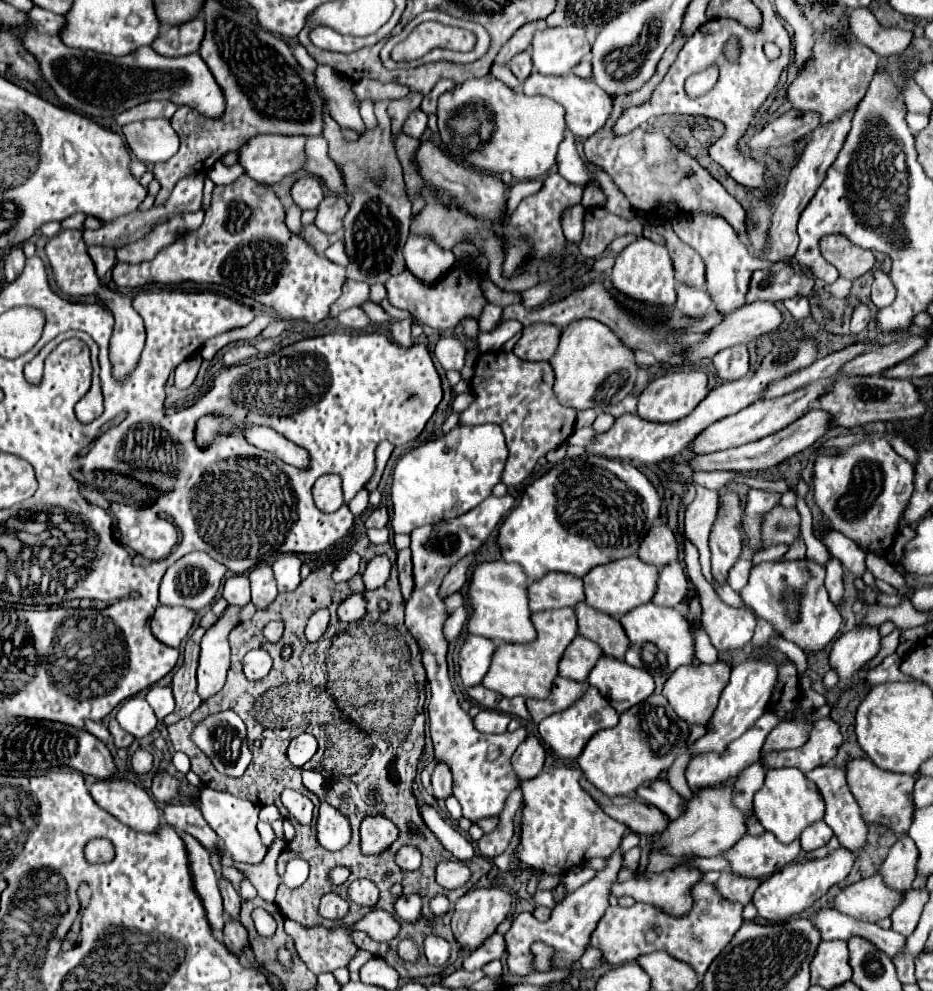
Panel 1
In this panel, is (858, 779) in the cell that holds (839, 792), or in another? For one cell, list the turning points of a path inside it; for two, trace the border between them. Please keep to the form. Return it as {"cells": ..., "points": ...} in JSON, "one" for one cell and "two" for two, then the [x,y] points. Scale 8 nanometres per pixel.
{"cells":"two","points":[[844,769],[846,773],[846,780],[848,781],[850,790],[852,791],[852,794],[856,797],[856,800],[860,805],[863,819],[869,824]]}

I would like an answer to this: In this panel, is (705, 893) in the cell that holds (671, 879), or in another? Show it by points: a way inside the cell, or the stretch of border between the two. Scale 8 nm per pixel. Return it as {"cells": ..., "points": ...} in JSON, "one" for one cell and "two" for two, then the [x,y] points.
{"cells":"two","points":[[637,903],[653,904],[656,908],[664,911],[665,915],[687,915],[694,903],[691,897],[692,886],[701,881]]}

